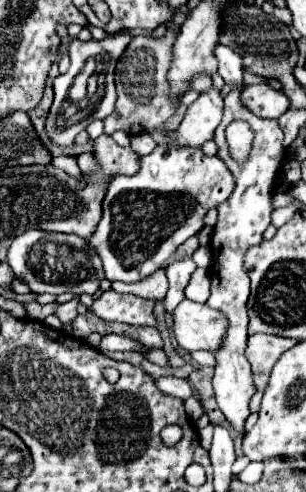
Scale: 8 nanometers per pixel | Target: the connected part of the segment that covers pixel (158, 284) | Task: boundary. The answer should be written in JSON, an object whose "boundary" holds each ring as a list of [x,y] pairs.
{"boundary":[[[157,270],[155,274],[149,274],[139,284],[115,282],[111,288],[115,292],[121,292],[121,294],[135,294],[135,296],[141,296],[141,298],[163,300],[165,294],[167,294],[167,276],[165,276],[165,270]]]}

